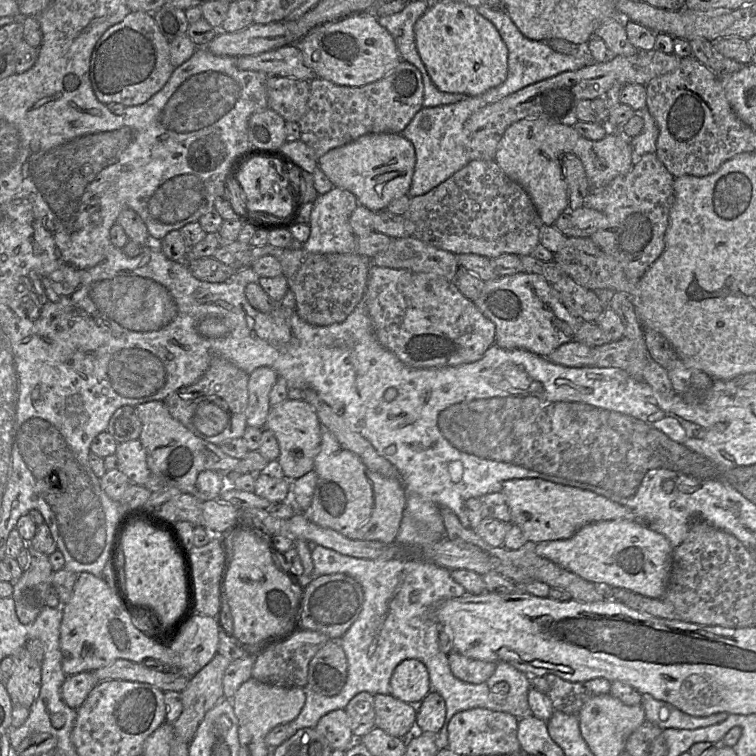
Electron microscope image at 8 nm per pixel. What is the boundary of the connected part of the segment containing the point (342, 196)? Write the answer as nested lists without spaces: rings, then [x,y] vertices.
[[[335,186],[324,194],[318,194],[313,202],[310,216],[310,235],[302,247],[311,253],[357,253],[357,236],[352,231],[349,218],[358,205],[358,200],[354,194]]]

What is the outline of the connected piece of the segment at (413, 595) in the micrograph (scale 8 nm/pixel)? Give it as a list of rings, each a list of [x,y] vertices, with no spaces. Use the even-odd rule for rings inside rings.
[[[308,541],[307,546],[311,551],[311,558],[314,564],[311,577],[322,575],[343,573],[353,577],[363,589],[363,605],[357,619],[348,628],[345,634],[337,641],[341,645],[347,658],[347,676],[341,691],[331,697],[322,696],[314,692],[310,687],[303,687],[305,693],[305,703],[298,716],[288,722],[288,738],[302,728],[315,728],[319,719],[325,714],[337,710],[345,709],[348,702],[360,692],[375,694],[391,694],[390,678],[395,667],[405,659],[417,659],[427,668],[431,689],[439,693],[445,701],[446,714],[443,726],[434,740],[438,750],[448,747],[448,723],[451,718],[460,711],[473,708],[487,708],[494,711],[509,713],[517,718],[521,718],[529,713],[528,691],[530,677],[514,666],[506,662],[496,663],[493,674],[485,683],[471,684],[456,678],[449,667],[447,655],[439,647],[440,624],[437,620],[440,605],[452,598],[461,597],[466,593],[465,589],[458,584],[452,577],[449,569],[440,567],[433,562],[423,559],[361,559],[348,555],[343,555],[337,551],[317,545],[313,541]],[[498,682],[507,682],[510,690],[502,704],[497,704],[490,699],[491,688]]]

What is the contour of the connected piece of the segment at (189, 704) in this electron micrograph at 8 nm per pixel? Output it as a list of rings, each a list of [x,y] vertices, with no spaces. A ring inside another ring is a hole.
[[[216,653],[181,693],[182,713],[172,723],[174,735],[190,743],[204,715],[224,700],[222,679],[231,661]]]

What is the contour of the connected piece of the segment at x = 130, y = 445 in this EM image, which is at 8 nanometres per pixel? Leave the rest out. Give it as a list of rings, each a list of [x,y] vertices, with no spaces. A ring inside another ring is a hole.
[[[139,440],[118,443],[115,455],[119,460],[119,470],[130,483],[144,485],[150,475],[150,470],[142,443]]]

